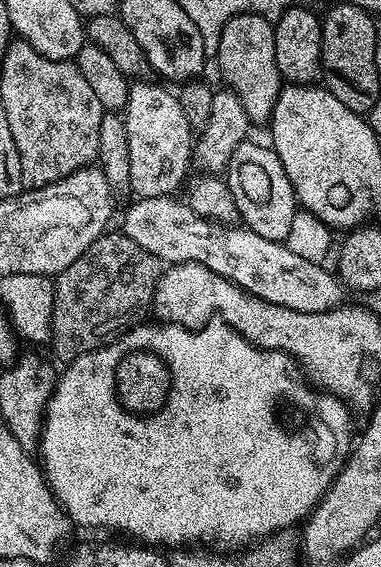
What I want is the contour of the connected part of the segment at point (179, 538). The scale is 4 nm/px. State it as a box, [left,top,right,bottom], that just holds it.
[40,321,352,549]

